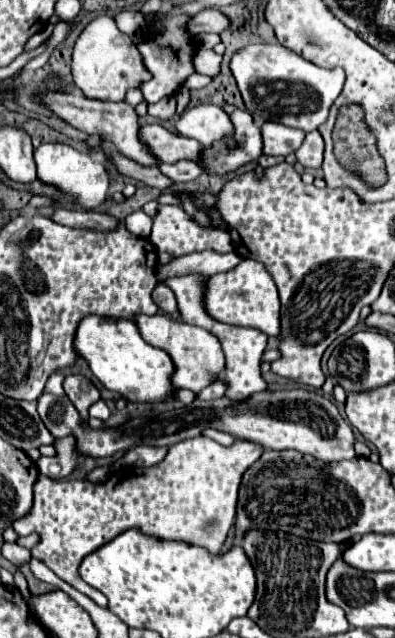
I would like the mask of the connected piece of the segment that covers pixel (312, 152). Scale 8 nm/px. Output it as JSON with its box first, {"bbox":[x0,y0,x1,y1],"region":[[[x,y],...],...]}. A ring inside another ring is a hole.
{"bbox":[295,132,323,168],"region":[[[309,132],[301,144],[301,148],[295,152],[297,162],[303,164],[305,168],[319,168],[323,162],[323,138],[321,134]]]}

